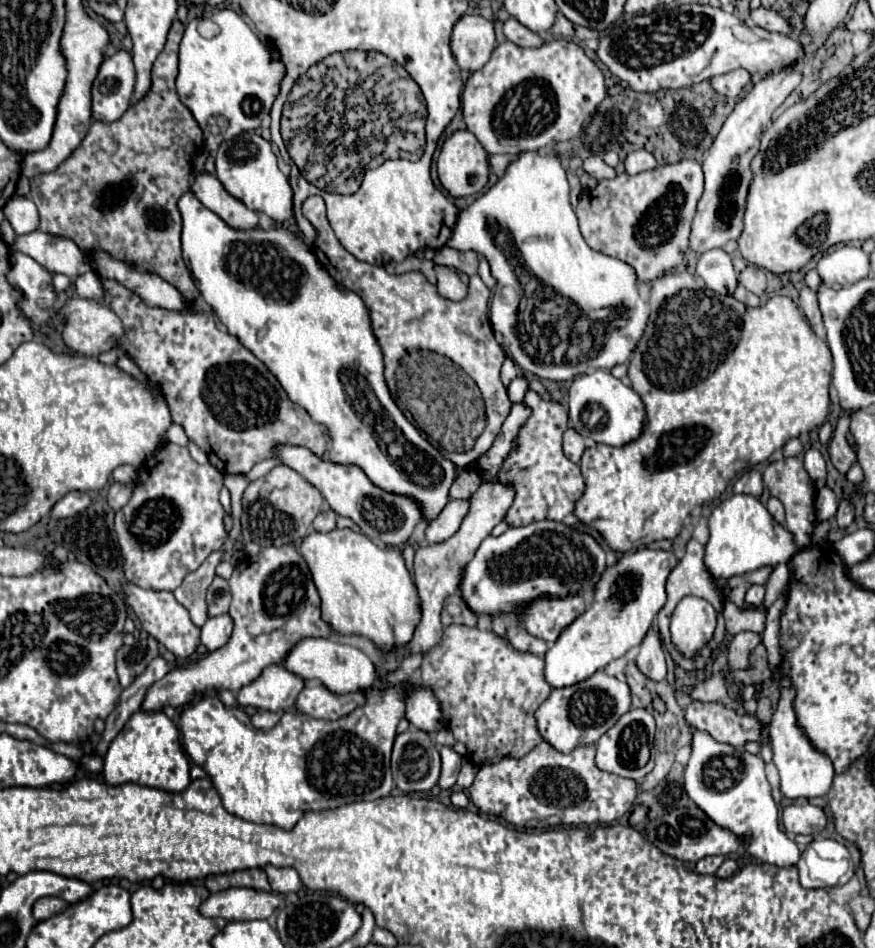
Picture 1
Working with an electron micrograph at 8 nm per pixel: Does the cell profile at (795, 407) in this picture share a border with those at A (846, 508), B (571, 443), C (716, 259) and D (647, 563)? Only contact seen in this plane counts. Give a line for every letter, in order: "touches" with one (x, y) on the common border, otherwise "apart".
A: apart
B: touches (583, 453)
C: touches (723, 294)
D: touches (635, 550)

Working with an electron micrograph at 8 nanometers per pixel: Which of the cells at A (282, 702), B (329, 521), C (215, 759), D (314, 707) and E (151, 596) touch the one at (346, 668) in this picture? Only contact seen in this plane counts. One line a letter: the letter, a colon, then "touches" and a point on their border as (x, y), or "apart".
A: touches (294, 672)
B: apart
C: touches (373, 685)
D: touches (335, 691)
E: apart

